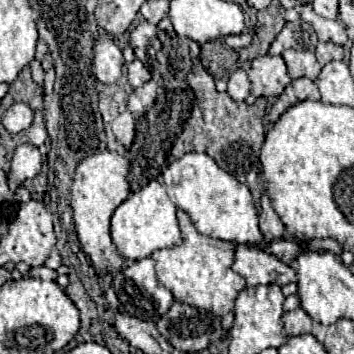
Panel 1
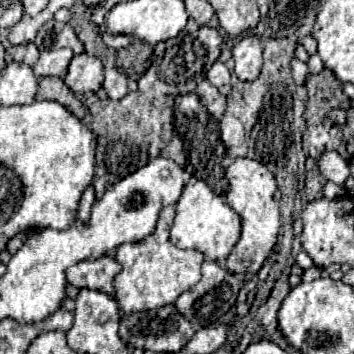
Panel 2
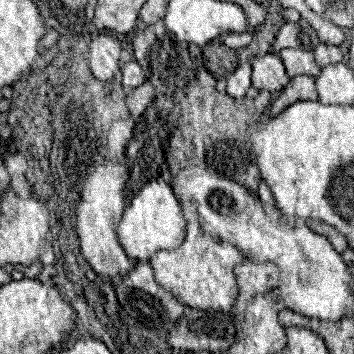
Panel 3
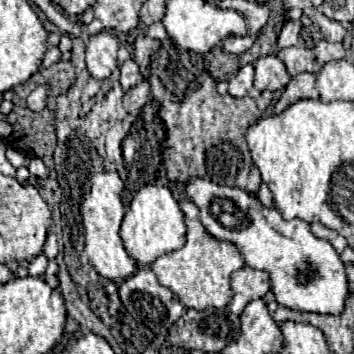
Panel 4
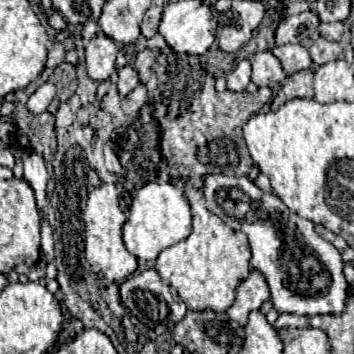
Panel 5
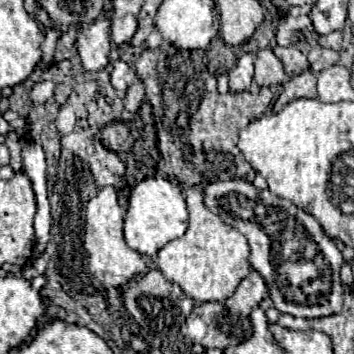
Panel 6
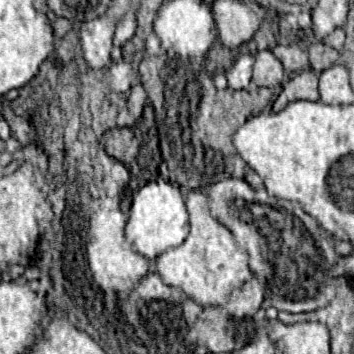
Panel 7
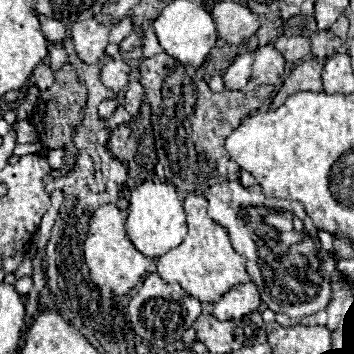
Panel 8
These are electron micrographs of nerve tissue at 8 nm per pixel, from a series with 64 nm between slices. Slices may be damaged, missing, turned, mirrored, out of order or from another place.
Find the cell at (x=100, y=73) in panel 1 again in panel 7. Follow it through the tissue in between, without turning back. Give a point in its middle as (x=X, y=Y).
(x=96, y=36)

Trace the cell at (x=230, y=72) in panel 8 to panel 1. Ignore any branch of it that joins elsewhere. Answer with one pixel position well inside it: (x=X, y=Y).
(x=239, y=84)

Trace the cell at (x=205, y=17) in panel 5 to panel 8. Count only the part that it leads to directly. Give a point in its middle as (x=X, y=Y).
(x=187, y=32)

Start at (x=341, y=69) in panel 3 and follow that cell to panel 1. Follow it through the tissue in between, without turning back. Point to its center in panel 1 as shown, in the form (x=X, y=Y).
(x=336, y=84)

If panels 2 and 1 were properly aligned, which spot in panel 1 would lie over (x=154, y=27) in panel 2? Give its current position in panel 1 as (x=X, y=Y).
(x=199, y=27)

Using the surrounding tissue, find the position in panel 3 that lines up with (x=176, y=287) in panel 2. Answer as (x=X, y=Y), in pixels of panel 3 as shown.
(x=177, y=287)

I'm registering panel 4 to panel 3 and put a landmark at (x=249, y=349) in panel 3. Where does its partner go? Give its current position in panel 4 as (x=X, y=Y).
(x=243, y=348)

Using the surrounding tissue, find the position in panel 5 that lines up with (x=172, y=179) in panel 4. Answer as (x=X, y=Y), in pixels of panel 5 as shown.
(x=174, y=172)

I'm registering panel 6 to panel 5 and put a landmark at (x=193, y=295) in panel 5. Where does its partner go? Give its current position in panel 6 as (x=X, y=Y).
(x=195, y=288)

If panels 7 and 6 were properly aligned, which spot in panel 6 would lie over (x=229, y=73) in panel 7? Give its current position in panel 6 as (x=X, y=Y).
(x=231, y=72)

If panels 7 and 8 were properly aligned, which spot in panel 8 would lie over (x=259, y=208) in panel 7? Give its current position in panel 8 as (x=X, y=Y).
(x=257, y=210)

